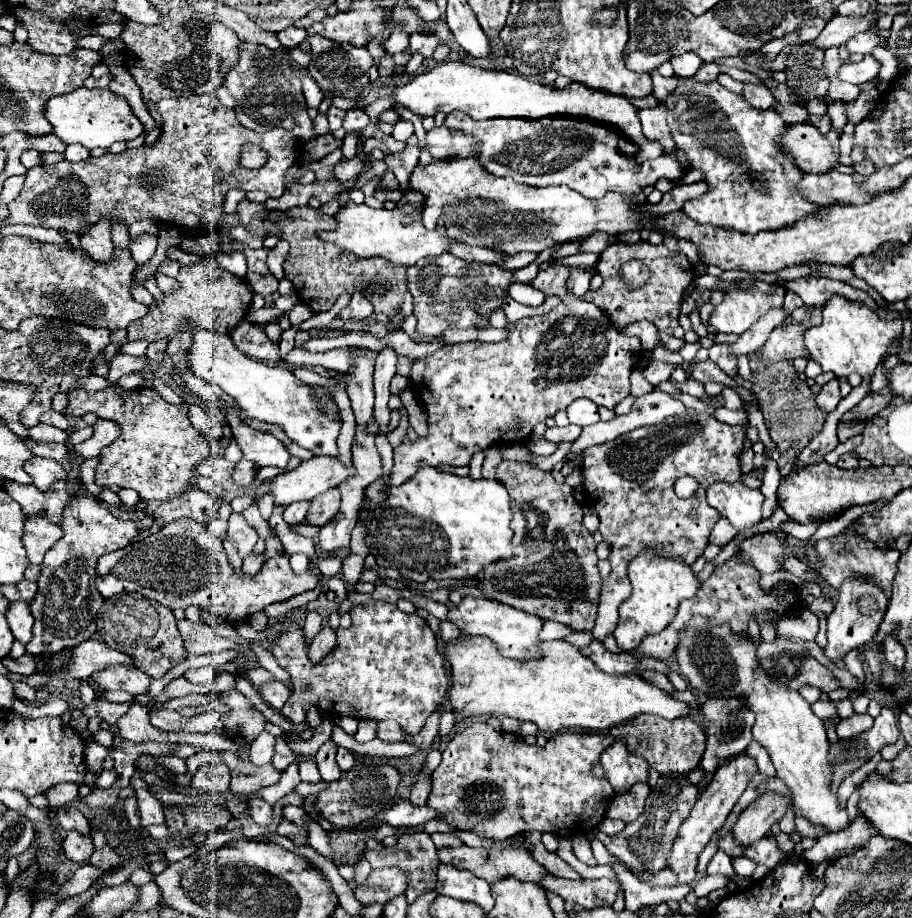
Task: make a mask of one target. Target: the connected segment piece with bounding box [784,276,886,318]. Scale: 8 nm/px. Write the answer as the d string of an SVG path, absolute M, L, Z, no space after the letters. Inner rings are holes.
M808 276L808 278L798 278L798 280L792 280L792 282L784 282L784 288L796 292L806 306L822 306L830 296L840 294L840 296L860 300L860 302L876 308L878 314L882 318L886 318L886 310L882 310L866 292L856 290L856 288L852 288L852 286L844 284L844 282L838 282L838 280Z

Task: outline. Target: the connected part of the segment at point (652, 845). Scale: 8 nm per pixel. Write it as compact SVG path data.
M660 776L646 800L646 806L644 806L644 812L640 814L640 818L636 822L628 824L616 836L606 836L600 832L598 838L626 866L640 870L640 872L644 872L644 870L658 872L658 870L666 868L666 856L672 848L678 828L686 820L686 816L690 816L690 808L694 806L696 798L698 798L698 786L688 782L686 776Z

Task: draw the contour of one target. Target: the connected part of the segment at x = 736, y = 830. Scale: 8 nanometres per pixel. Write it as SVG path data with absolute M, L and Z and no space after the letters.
M768 792L758 796L750 808L746 808L734 828L730 830L730 834L734 836L734 840L738 840L740 846L750 846L756 840L764 838L770 832L770 826L774 822L778 822L786 812L786 800L780 794Z

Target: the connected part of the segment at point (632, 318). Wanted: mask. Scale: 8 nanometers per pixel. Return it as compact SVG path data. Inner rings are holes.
M614 242L612 246L608 246L600 254L600 260L598 260L596 268L598 268L598 274L602 276L604 282L602 282L602 286L598 290L590 290L582 298L588 300L588 302L594 302L602 310L606 310L610 320L618 328L622 328L626 324L632 324L632 322L638 322L638 320L648 320L662 332L668 332L668 334L674 332L674 328L678 326L682 296L684 296L686 288L696 278L694 268L690 266L690 262L686 260L684 254L670 252L664 244L652 246L650 242L636 242L636 244ZM632 258L642 260L650 268L650 272L652 272L650 280L640 290L634 290L634 292L630 292L626 288L624 280L620 278L620 266L624 264L624 260L632 260Z

